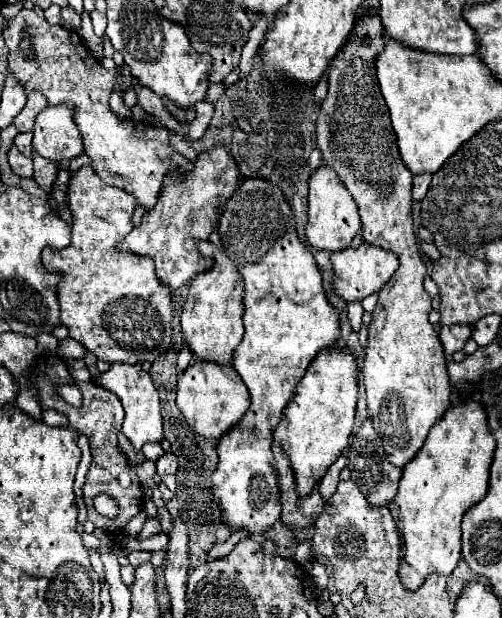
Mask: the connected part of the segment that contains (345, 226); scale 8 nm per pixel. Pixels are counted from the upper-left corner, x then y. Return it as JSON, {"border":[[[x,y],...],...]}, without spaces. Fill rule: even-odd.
{"border":[[[319,166],[309,178],[309,222],[305,226],[305,236],[309,244],[317,250],[337,252],[347,248],[359,230],[361,230],[359,212],[351,192],[339,180],[333,168]]]}

